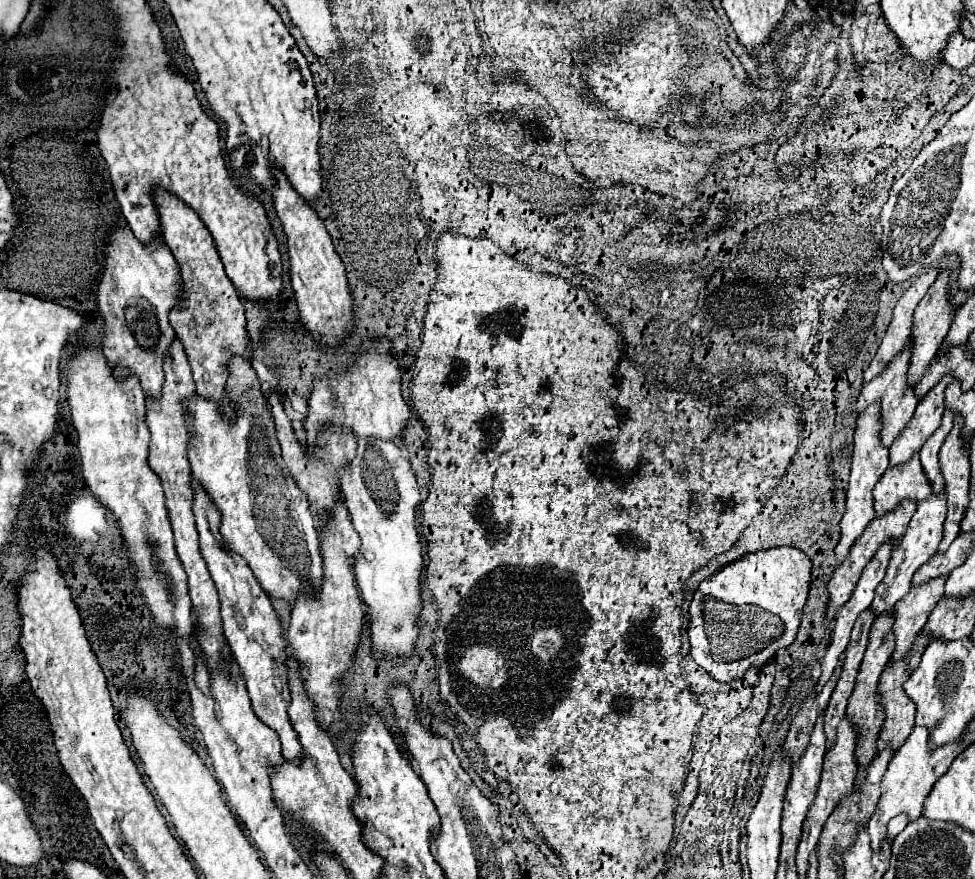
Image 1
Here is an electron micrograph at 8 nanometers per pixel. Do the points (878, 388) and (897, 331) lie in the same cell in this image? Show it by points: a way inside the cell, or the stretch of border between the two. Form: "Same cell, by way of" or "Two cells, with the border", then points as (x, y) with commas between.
Two cells, with the border (864, 383), (871, 382), (872, 378), (883, 372), (884, 368), (892, 361), (892, 358), (895, 358), (903, 351), (905, 343), (908, 343), (910, 340)

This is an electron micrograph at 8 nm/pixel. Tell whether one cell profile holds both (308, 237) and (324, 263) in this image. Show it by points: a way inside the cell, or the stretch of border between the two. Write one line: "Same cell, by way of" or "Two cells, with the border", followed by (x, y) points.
Same cell, by way of (316, 250)

